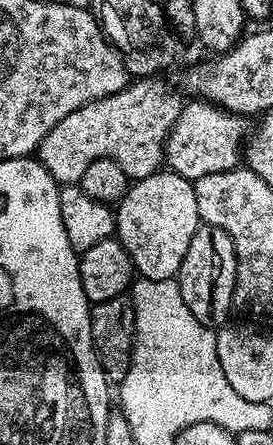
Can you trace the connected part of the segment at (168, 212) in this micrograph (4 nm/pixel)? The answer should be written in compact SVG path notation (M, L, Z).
M160 171L134 182L117 203L117 240L131 256L134 272L149 279L172 279L201 224L192 182L170 171Z

